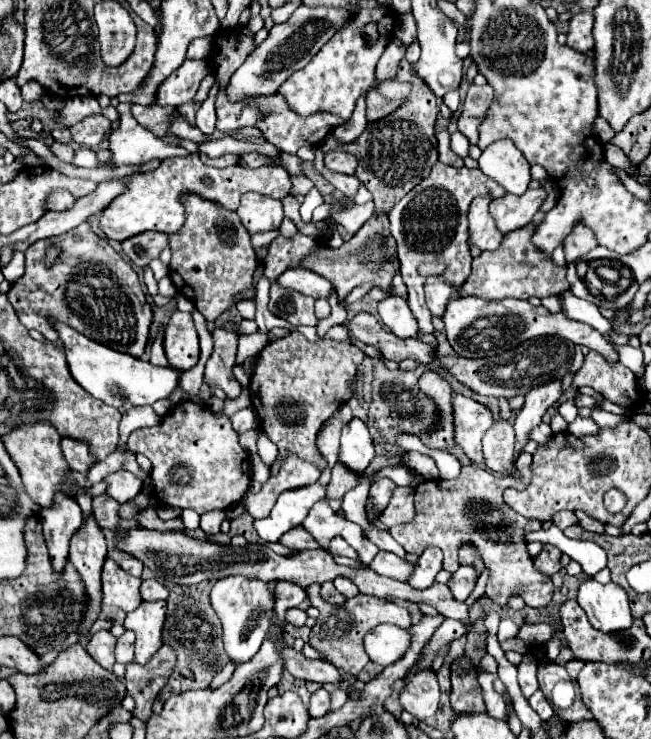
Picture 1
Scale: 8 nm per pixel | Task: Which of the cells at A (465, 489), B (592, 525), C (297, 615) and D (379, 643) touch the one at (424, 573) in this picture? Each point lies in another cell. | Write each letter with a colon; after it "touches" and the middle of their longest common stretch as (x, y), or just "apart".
A: touches (437, 548)
B: apart
C: apart
D: apart

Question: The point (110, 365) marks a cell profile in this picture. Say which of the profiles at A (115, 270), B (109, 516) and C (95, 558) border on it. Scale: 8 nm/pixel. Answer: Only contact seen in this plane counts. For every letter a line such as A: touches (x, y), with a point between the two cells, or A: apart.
A: touches (91, 338)
B: apart
C: apart

